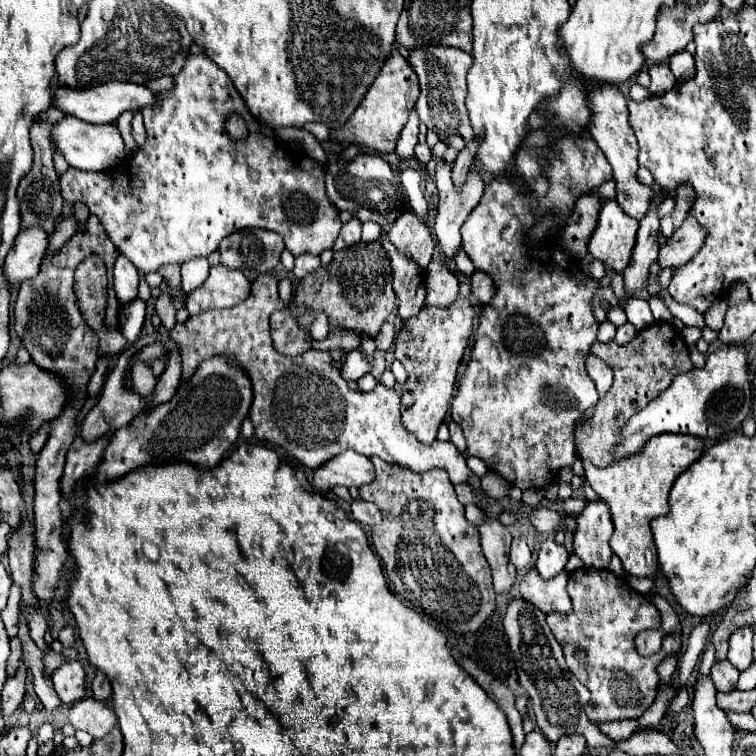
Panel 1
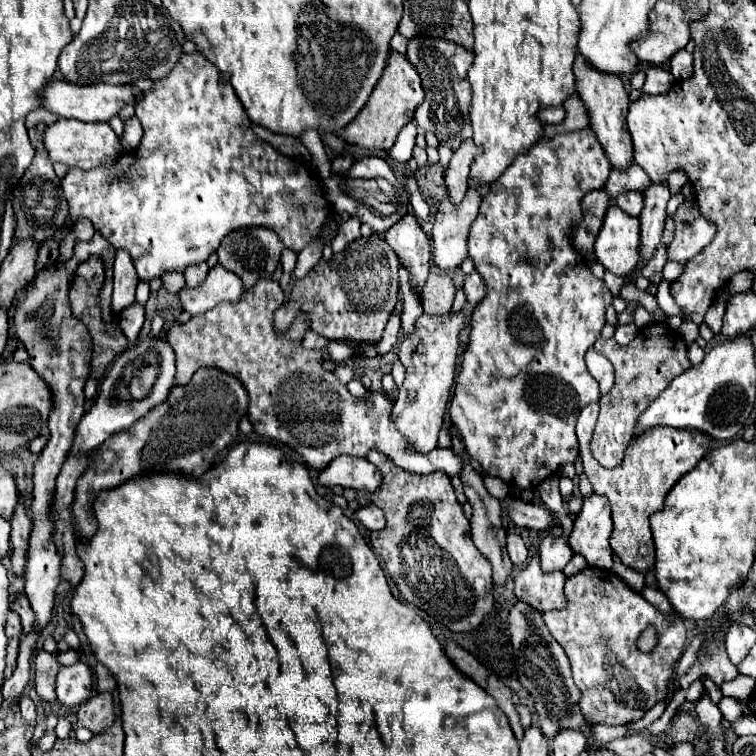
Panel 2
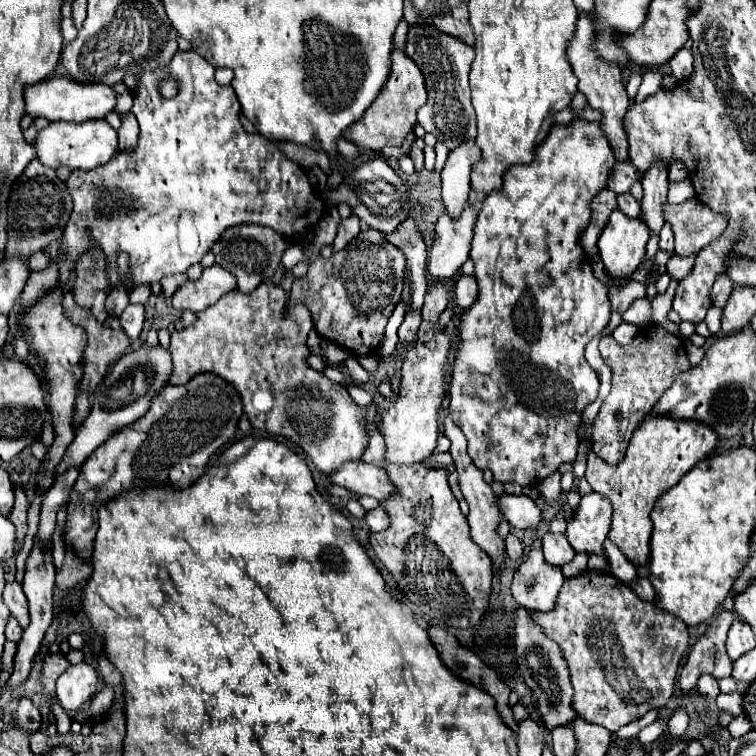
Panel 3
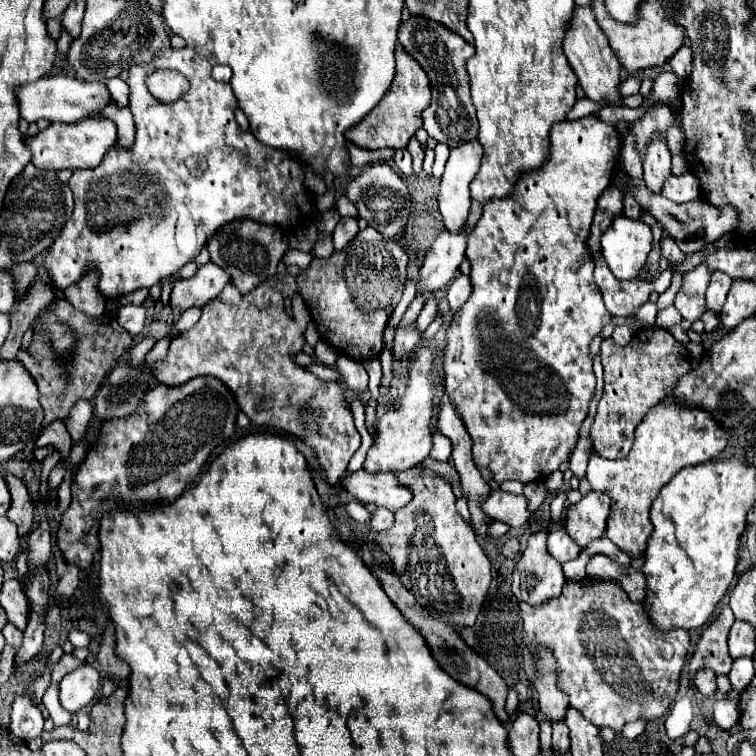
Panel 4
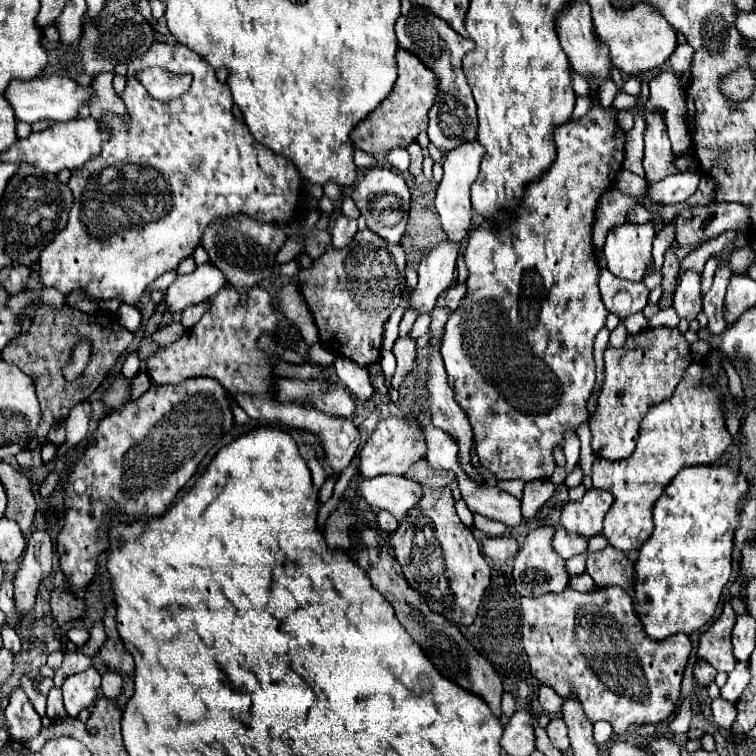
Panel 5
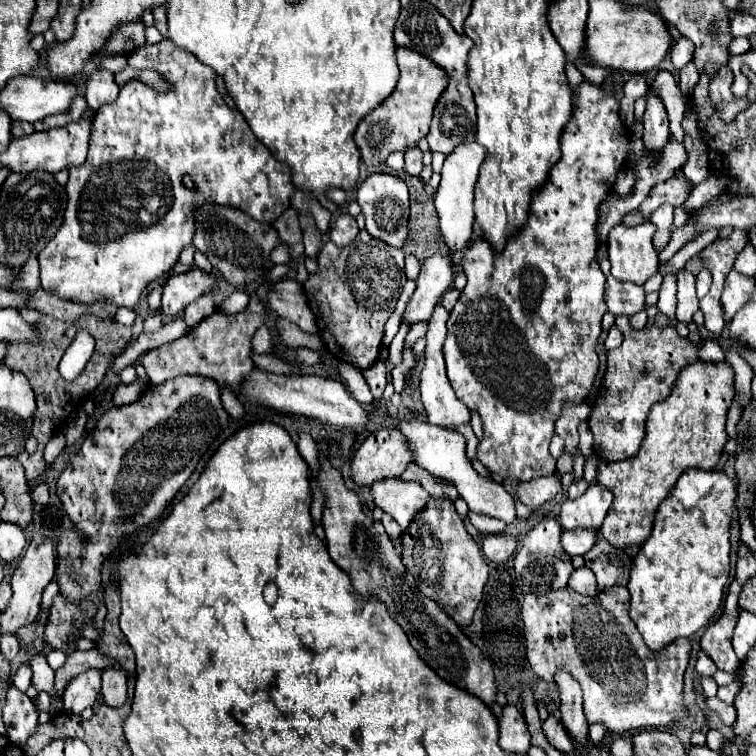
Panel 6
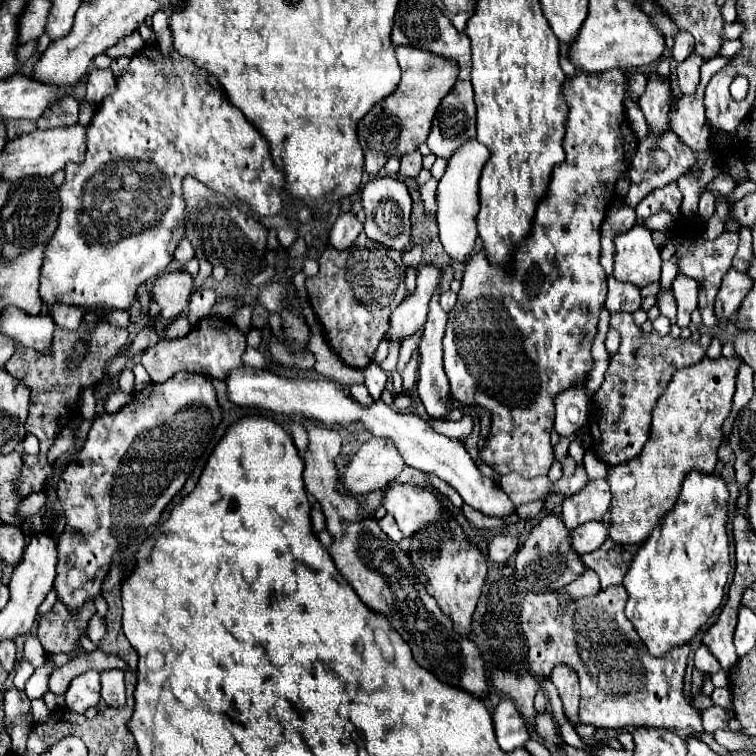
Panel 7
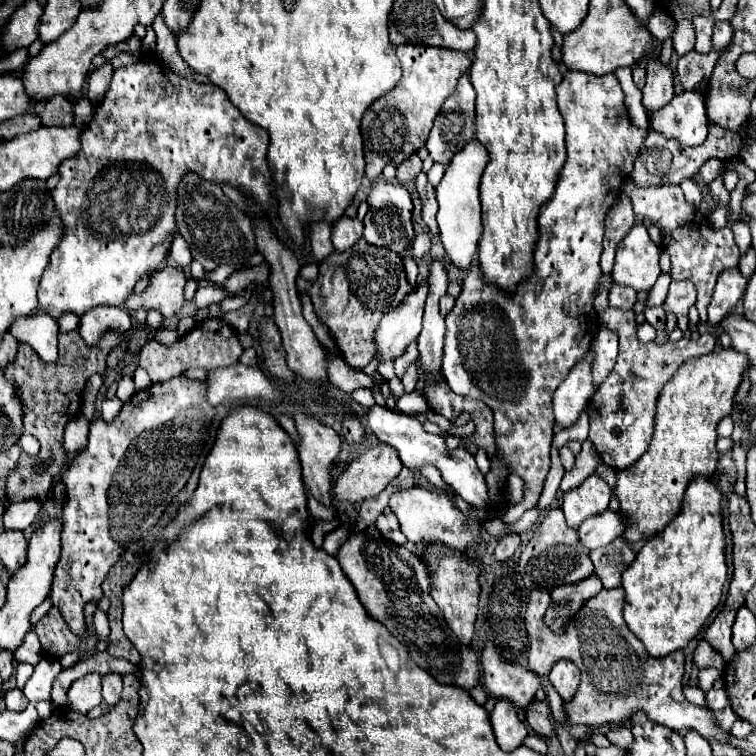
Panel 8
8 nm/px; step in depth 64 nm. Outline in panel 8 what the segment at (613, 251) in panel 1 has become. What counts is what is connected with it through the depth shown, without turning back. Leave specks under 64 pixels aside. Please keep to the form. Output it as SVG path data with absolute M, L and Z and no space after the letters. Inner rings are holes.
M636 224L616 248L612 278L636 292L648 292L660 276L658 258L660 248L650 240L644 224Z

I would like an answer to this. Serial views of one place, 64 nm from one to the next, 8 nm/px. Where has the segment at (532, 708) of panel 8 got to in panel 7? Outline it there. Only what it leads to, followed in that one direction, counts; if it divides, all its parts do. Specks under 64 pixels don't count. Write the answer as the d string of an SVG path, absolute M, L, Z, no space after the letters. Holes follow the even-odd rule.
M538 712L536 714L536 722L534 722L536 734L544 740L544 742L554 742L556 740L556 724L552 720L552 712Z

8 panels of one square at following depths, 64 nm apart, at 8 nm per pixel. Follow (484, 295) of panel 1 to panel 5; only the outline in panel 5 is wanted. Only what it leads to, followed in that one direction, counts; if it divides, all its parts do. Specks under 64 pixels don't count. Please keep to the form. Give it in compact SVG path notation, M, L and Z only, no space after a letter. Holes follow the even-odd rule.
M452 284L452 288L448 288L448 292L444 294L444 300L446 300L446 306L450 308L450 310L454 310L458 304L460 304L460 300L464 298L464 288L466 288L466 284Z

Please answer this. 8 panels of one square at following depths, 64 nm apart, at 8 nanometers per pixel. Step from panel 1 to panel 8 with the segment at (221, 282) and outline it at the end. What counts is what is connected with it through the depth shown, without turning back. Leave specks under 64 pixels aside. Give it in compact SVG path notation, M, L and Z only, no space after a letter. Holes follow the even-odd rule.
M164 266L158 272L152 272L148 286L142 294L130 294L124 302L124 308L128 310L158 310L164 318L174 318L182 304L184 304L184 290L186 276L182 268Z

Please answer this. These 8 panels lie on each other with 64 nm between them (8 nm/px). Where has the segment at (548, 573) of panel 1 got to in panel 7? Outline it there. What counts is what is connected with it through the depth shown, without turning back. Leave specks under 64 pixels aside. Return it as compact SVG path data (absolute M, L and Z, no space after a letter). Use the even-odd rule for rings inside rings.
M592 520L588 524L582 524L576 530L572 530L572 546L576 548L576 552L582 554L592 552L608 540L608 530L610 524L606 524L604 520Z

